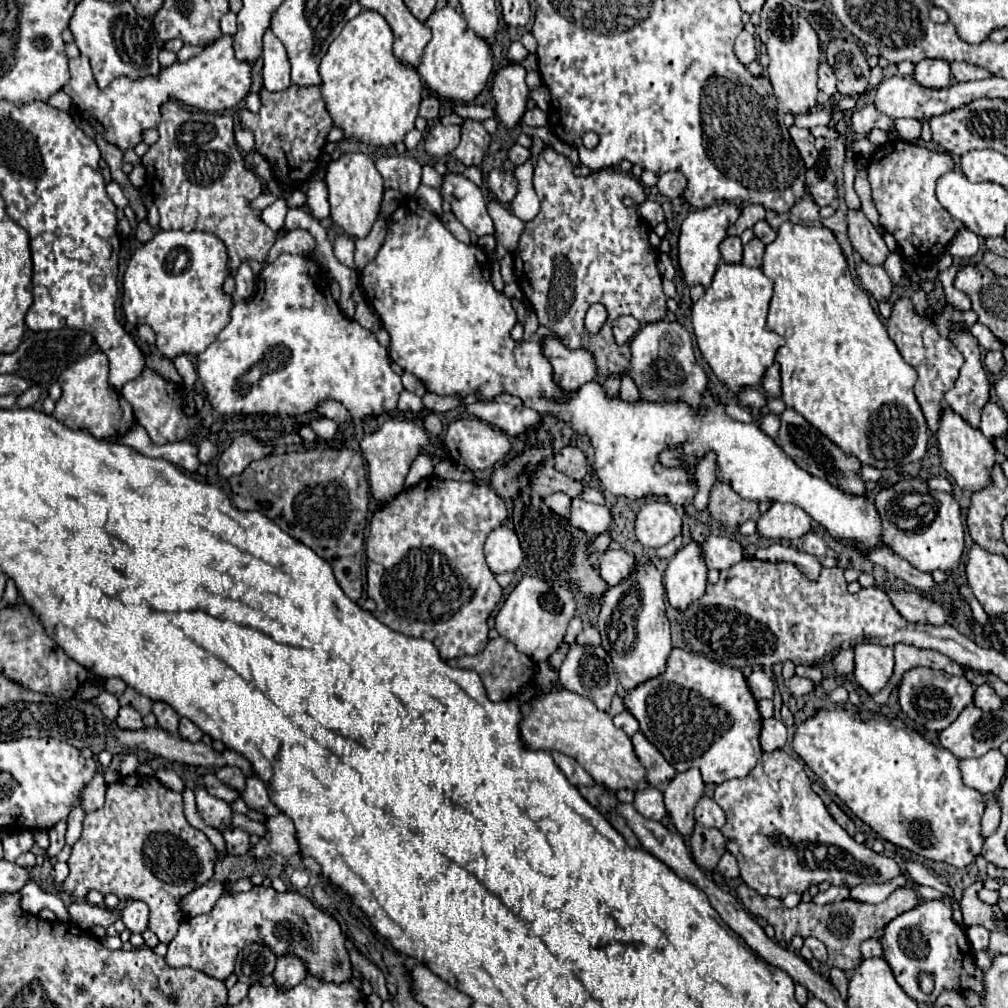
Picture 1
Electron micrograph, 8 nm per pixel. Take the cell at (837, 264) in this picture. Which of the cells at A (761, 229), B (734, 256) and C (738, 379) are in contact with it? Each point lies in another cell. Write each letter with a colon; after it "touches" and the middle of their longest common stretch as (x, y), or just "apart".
A: touches (774, 239)
B: apart
C: touches (767, 313)

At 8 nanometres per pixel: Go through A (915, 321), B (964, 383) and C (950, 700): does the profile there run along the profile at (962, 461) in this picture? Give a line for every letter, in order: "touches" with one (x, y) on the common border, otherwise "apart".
A: touches (938, 422)
B: touches (961, 417)
C: apart

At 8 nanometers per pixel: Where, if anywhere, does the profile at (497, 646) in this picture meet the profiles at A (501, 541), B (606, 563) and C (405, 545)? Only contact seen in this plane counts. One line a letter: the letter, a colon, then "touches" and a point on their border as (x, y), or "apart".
A: apart
B: apart
C: touches (469, 655)

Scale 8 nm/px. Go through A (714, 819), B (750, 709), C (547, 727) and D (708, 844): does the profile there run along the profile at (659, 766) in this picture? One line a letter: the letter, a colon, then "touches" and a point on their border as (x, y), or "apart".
A: apart
B: touches (658, 750)
C: touches (638, 760)
D: apart

